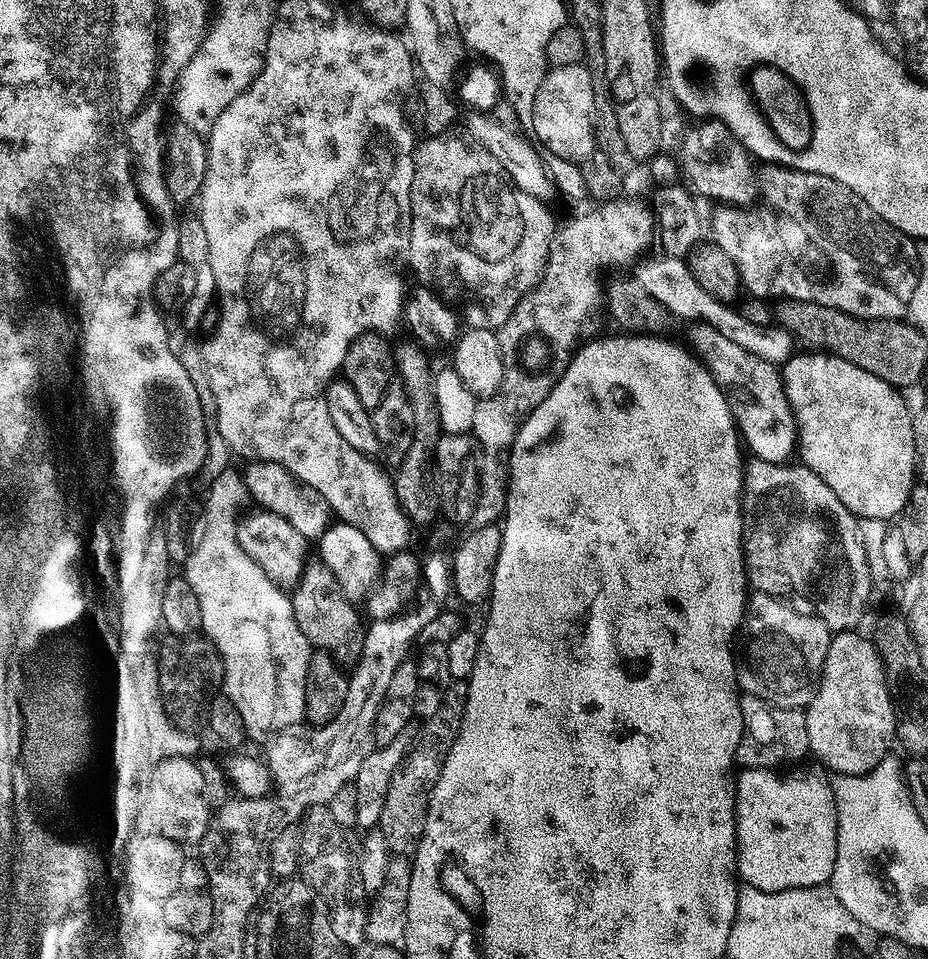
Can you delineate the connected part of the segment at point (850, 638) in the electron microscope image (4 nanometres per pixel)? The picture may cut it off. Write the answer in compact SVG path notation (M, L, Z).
M849 630L833 635L826 654L824 672L820 675L820 687L816 689L816 696L804 712L811 755L816 755L829 773L841 776L861 776L874 770L878 762L889 755L891 748L888 747L896 740L896 711L888 693L880 655L875 643L858 633L859 631Z

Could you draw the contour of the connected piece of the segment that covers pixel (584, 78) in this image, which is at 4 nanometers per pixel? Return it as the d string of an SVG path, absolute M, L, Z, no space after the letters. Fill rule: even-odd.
M578 63L545 71L542 86L538 86L538 94L534 98L530 132L535 143L549 157L569 160L572 166L583 164L586 158L598 151L594 138L594 82L589 68Z

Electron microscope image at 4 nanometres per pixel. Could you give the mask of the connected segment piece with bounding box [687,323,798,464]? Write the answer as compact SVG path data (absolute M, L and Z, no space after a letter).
M693 323L689 328L692 329L688 332L687 343L691 351L707 364L712 377L720 383L721 388L728 393L732 417L736 419L740 439L747 451L757 460L775 464L789 463L797 455L798 441L796 419L786 398L781 369L758 358L758 354L750 354L750 350L742 350L742 346L730 342L730 338L718 334L718 330L709 324Z

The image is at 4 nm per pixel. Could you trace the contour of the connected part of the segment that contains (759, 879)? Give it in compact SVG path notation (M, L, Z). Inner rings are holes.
M745 768L735 777L736 870L739 879L754 890L781 892L827 885L834 874L838 854L838 818L832 781L823 771L792 771L796 770Z

